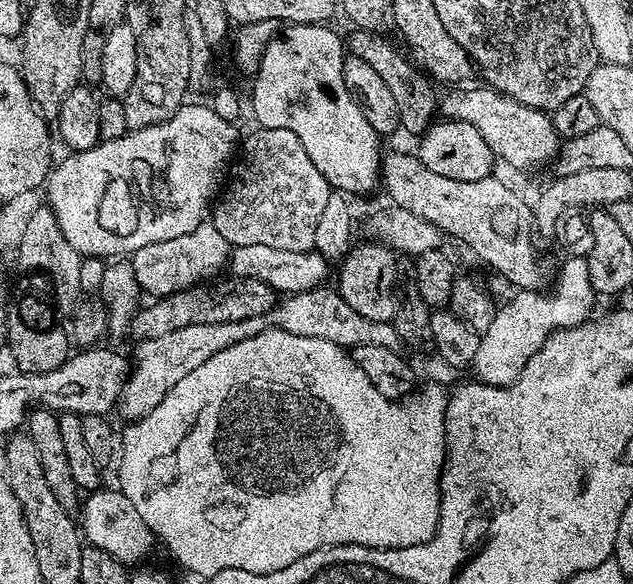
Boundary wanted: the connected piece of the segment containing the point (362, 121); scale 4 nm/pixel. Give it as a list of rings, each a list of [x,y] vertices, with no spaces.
[[[289,23],[282,28],[280,34],[273,38],[262,55],[253,83],[253,113],[257,116],[256,124],[262,129],[286,129],[291,131],[303,143],[307,155],[311,155],[311,163],[319,167],[334,190],[346,195],[353,193],[369,193],[378,188],[383,160],[382,138],[367,123],[365,110],[357,104],[357,98],[350,93],[343,79],[343,63],[347,56],[343,37],[326,26],[299,25]]]

